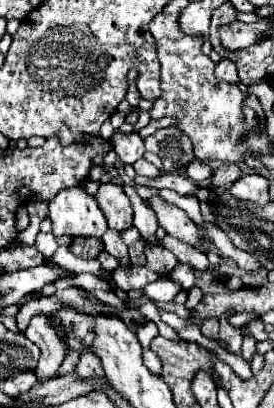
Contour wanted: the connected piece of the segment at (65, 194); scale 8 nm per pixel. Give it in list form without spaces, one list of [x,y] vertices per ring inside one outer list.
[[[66,188],[48,202],[54,236],[96,236],[100,238],[108,226],[104,212],[100,210],[94,196],[84,188]]]

